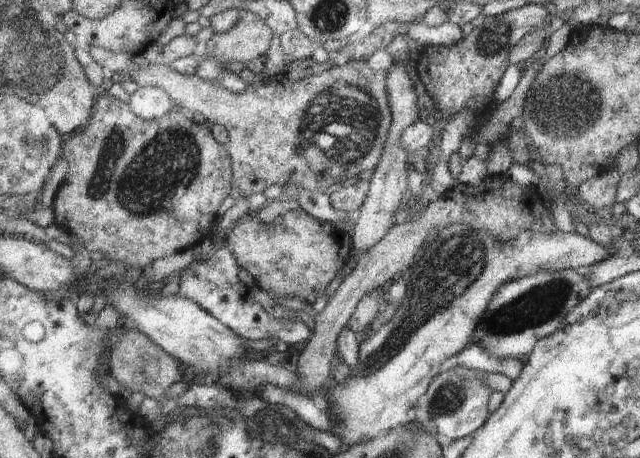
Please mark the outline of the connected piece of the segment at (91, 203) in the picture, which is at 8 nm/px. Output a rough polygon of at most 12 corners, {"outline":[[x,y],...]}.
{"outline":[[101,91],[54,222],[143,270],[214,231],[231,154]]}

